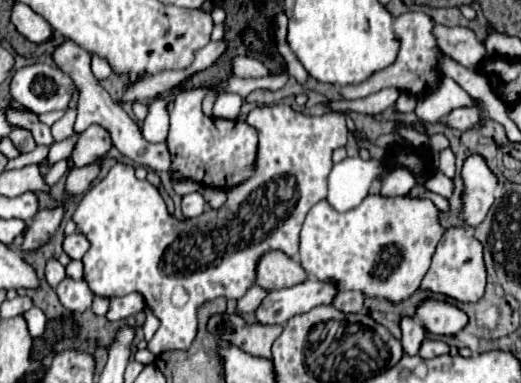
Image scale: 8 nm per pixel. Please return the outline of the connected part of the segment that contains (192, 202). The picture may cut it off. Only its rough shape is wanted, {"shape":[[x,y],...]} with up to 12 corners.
{"shape":[[200,192],[182,198],[186,218],[196,218],[204,212],[204,196]]}

